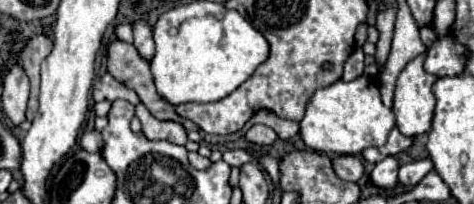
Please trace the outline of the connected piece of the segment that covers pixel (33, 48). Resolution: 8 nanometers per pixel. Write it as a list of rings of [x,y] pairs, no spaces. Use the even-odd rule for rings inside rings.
[[[39,34],[35,38],[31,38],[27,42],[27,46],[23,48],[23,54],[19,54],[19,58],[23,56],[23,68],[31,80],[31,96],[29,96],[29,106],[27,106],[27,120],[31,120],[37,112],[37,98],[39,98],[39,64],[49,56],[49,50],[53,50],[53,42]]]

